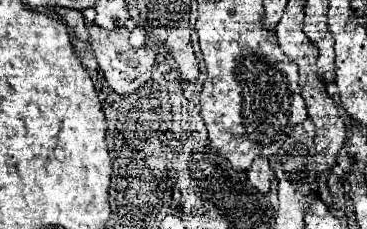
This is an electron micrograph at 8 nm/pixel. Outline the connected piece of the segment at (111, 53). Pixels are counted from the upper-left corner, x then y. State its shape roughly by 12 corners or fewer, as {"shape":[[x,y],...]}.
{"shape":[[88,25],[108,85],[132,95],[152,79],[158,51],[132,47],[126,27]]}

